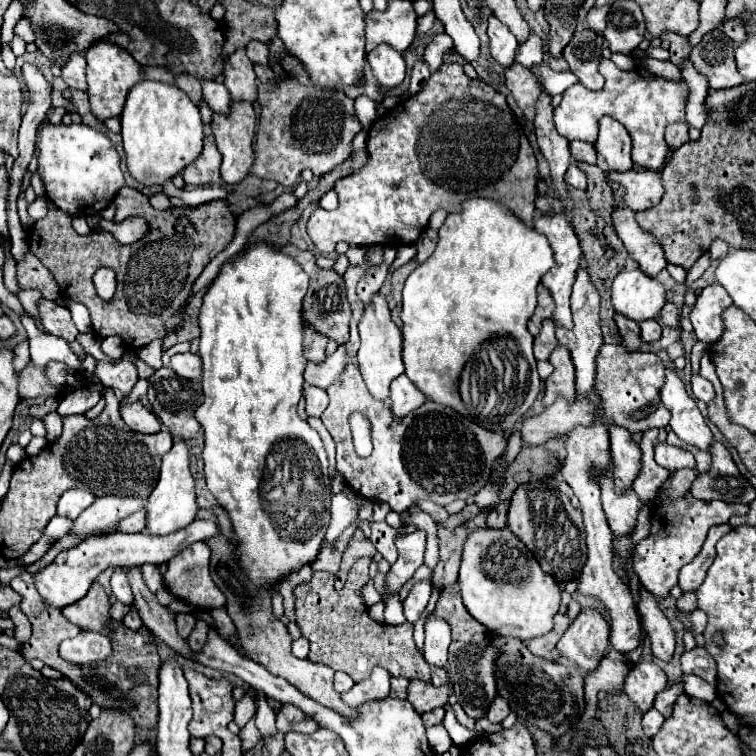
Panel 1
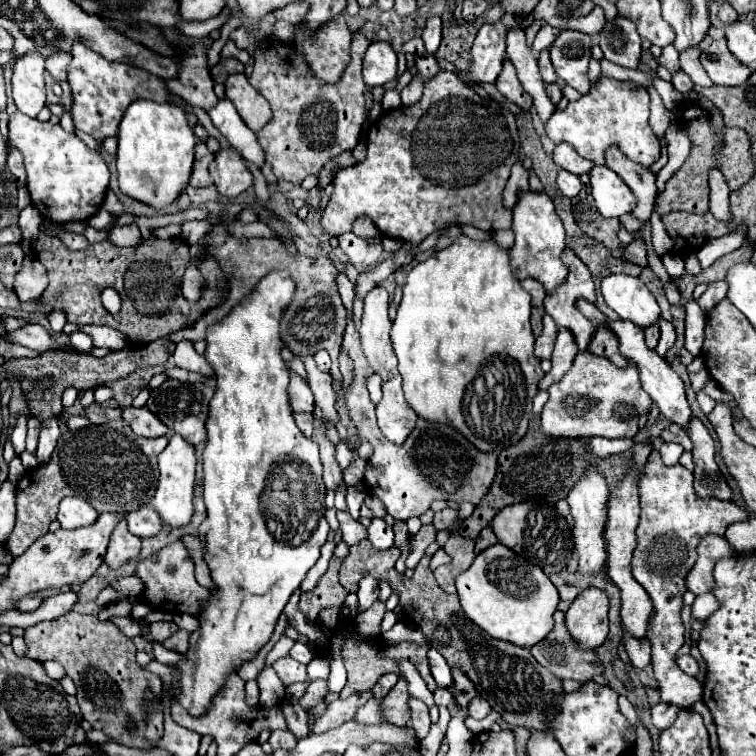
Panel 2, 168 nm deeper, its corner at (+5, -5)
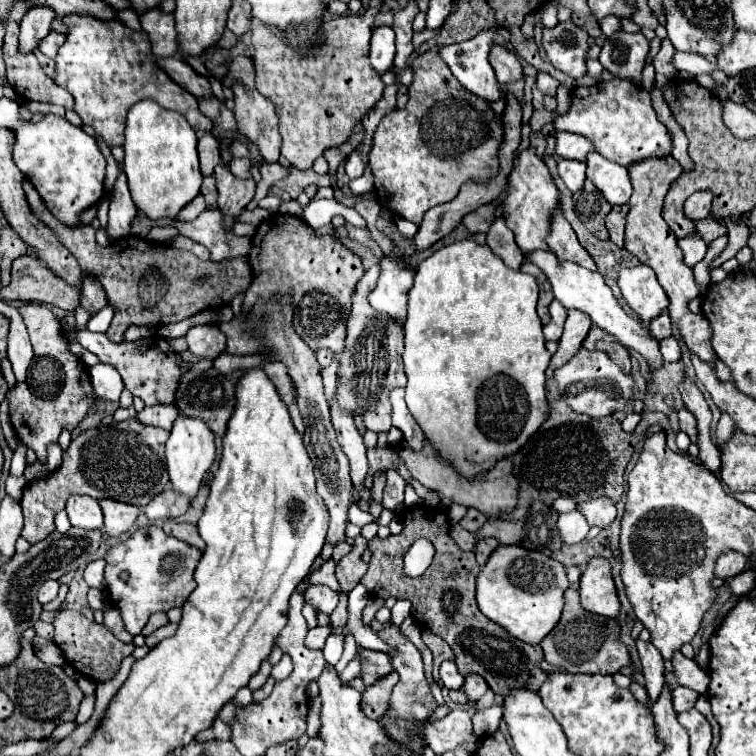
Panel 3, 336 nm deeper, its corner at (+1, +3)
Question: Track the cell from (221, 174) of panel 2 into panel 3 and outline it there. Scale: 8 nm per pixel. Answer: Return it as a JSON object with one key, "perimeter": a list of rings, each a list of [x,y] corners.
{"perimeter":[[[227,165],[215,167],[217,191],[219,191],[219,209],[225,217],[227,231],[233,225],[235,215],[253,199],[255,193],[255,179],[237,179]]]}

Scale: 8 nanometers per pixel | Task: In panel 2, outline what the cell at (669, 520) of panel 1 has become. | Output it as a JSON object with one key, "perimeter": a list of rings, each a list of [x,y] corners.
{"perimeter":[[[657,449],[651,451],[645,463],[645,473],[641,473],[641,481],[637,481],[639,493],[639,525],[637,525],[637,549],[633,551],[633,577],[635,581],[649,593],[653,601],[653,617],[649,619],[649,633],[645,635],[653,647],[653,669],[659,681],[661,701],[673,703],[679,707],[691,707],[703,695],[703,685],[683,673],[675,663],[675,653],[685,641],[685,625],[681,621],[685,577],[689,569],[693,569],[697,561],[697,545],[699,541],[713,533],[725,537],[729,525],[737,521],[747,521],[749,515],[745,509],[737,507],[733,501],[721,501],[717,497],[697,497],[693,489],[693,473],[683,465],[667,467],[661,461]]]}

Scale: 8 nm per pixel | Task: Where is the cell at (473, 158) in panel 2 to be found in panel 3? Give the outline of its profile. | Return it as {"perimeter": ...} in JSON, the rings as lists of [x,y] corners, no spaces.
{"perimeter":[[[437,47],[419,55],[411,67],[415,77],[409,87],[409,103],[405,109],[387,113],[377,125],[369,151],[369,167],[375,177],[375,193],[381,207],[419,225],[425,211],[455,199],[463,183],[487,183],[499,173],[499,147],[503,143],[505,123],[501,115],[495,115],[489,101],[467,91],[453,77],[449,67],[437,59]]]}

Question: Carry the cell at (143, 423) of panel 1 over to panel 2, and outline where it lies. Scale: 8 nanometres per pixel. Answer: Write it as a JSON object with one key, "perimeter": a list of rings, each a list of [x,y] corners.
{"perimeter":[[[123,407],[123,421],[133,429],[133,433],[143,437],[161,437],[169,431],[165,429],[165,423],[161,423],[159,417],[155,417],[155,413],[151,413],[147,407]]]}

